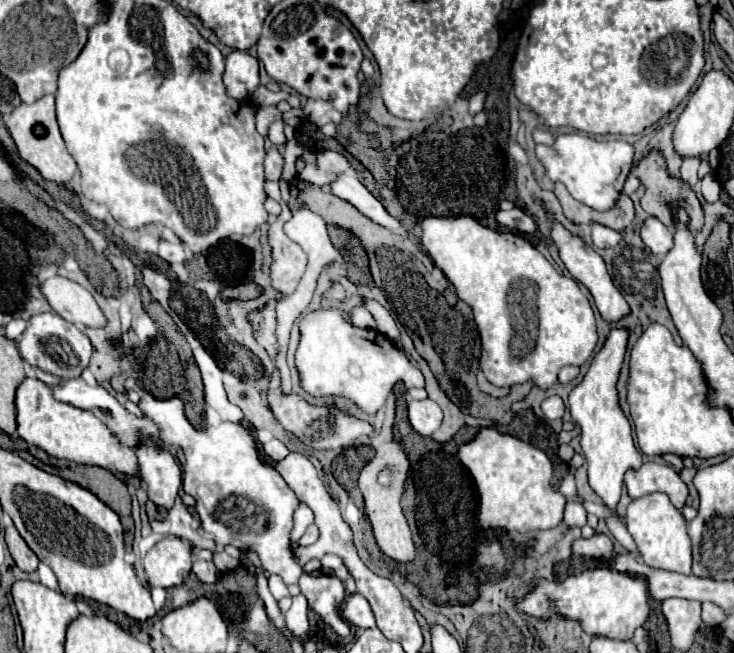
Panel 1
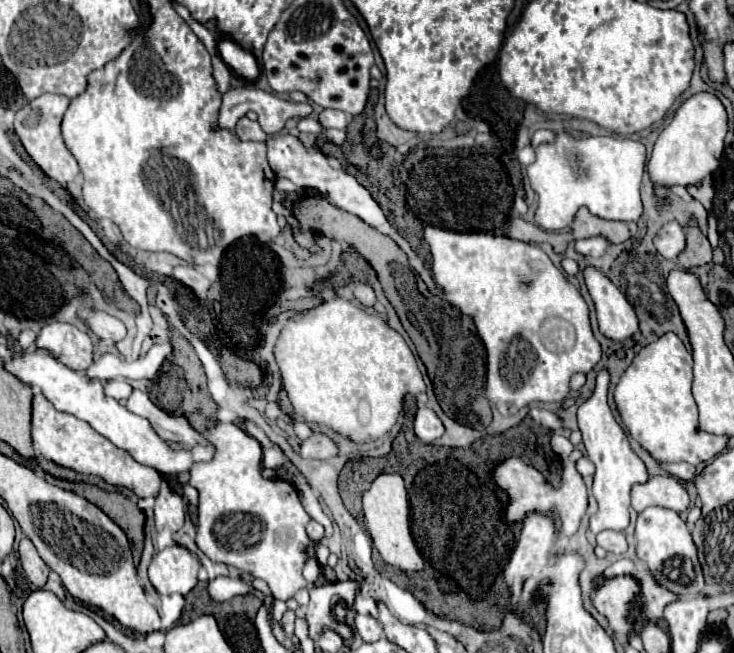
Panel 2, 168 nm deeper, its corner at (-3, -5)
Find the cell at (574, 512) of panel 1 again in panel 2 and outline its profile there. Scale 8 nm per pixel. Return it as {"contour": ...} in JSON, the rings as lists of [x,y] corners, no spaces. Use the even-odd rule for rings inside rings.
{"contour":[[[601,369],[597,373],[597,383],[591,393],[591,397],[579,405],[577,411],[577,421],[579,429],[583,433],[583,443],[587,449],[587,457],[595,465],[593,484],[609,485],[609,500],[601,503],[599,511],[589,519],[589,529],[593,533],[599,533],[603,529],[613,529],[613,531],[623,531],[630,522],[630,492],[633,483],[643,483],[647,481],[647,469],[645,463],[637,457],[637,453],[631,449],[631,443],[623,431],[623,427],[617,423],[613,417],[609,403],[607,403],[607,391],[609,391],[609,371]]]}

